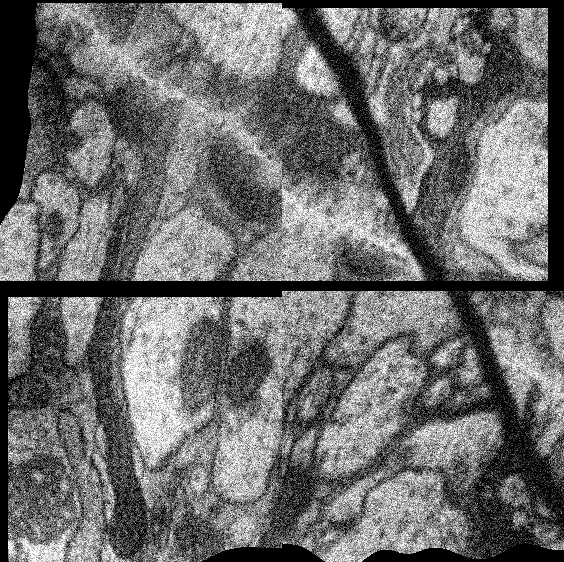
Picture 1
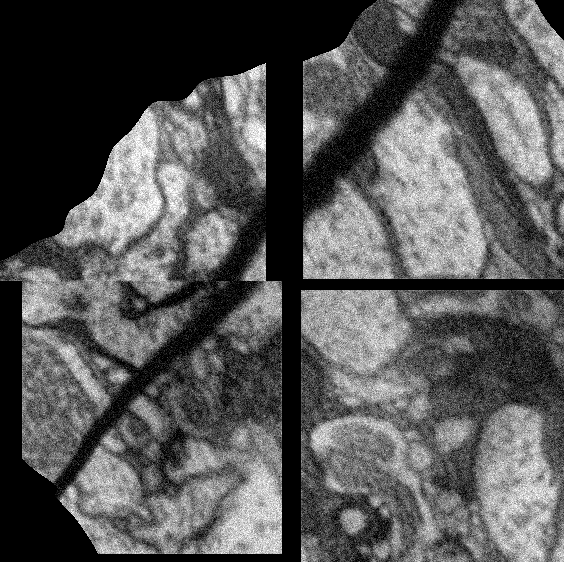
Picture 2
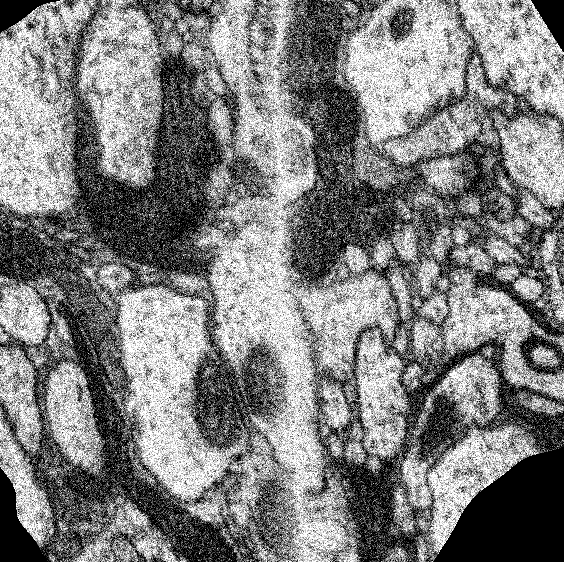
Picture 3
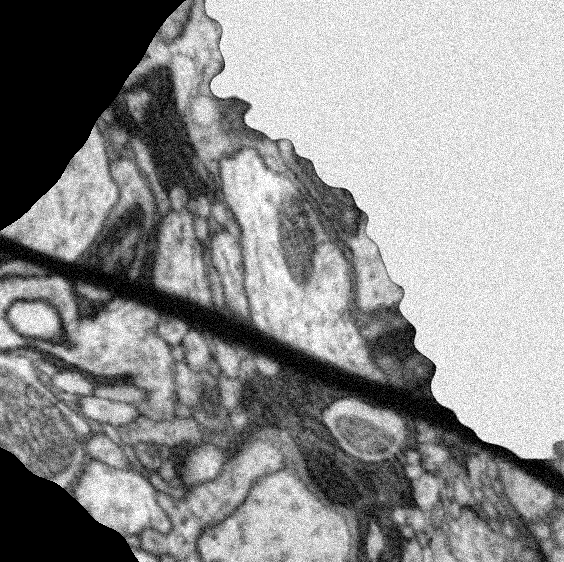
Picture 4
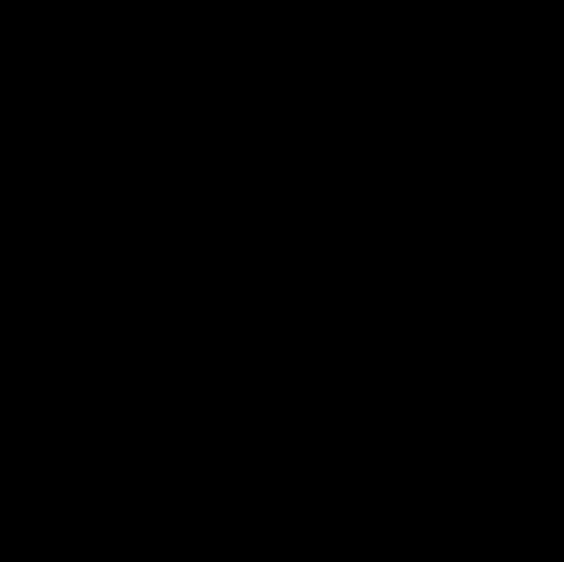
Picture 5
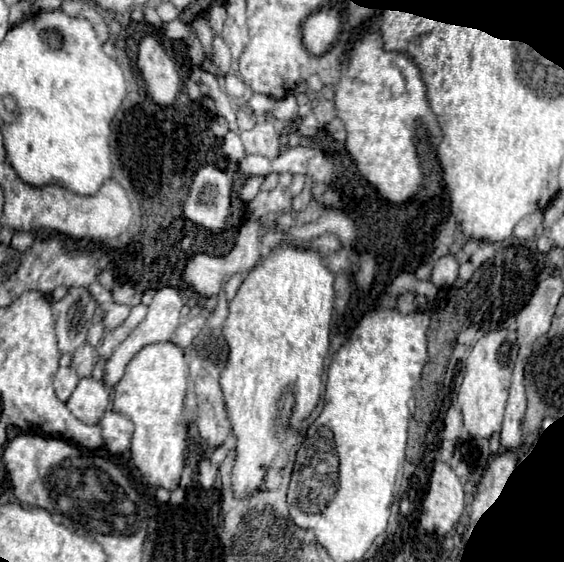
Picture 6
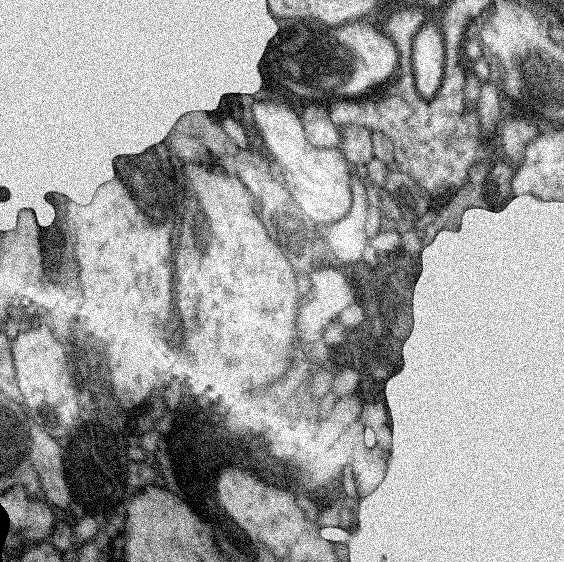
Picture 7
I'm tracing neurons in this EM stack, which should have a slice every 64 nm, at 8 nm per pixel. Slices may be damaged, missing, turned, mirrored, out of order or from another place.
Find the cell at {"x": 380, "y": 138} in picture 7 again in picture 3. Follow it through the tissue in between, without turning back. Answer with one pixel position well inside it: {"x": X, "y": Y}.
{"x": 434, "y": 308}

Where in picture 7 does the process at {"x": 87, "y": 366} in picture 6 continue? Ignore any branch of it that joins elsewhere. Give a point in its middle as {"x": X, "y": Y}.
{"x": 377, "y": 171}

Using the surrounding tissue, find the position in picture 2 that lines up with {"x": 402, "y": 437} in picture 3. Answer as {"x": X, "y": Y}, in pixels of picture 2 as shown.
{"x": 196, "y": 246}

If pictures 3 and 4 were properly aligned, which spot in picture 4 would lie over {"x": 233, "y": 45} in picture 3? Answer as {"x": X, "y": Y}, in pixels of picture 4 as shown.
{"x": 431, "y": 477}

